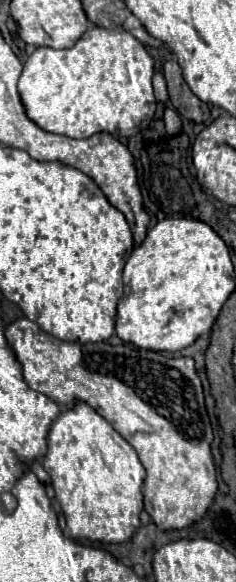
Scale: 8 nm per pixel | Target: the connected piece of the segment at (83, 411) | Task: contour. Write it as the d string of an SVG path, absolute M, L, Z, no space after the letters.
M77 401L73 409L61 411L57 421L49 431L49 449L43 459L45 471L51 475L55 497L67 519L65 535L69 539L87 539L101 543L125 543L139 529L139 513L143 511L143 483L145 469L135 453L135 449L91 407Z

